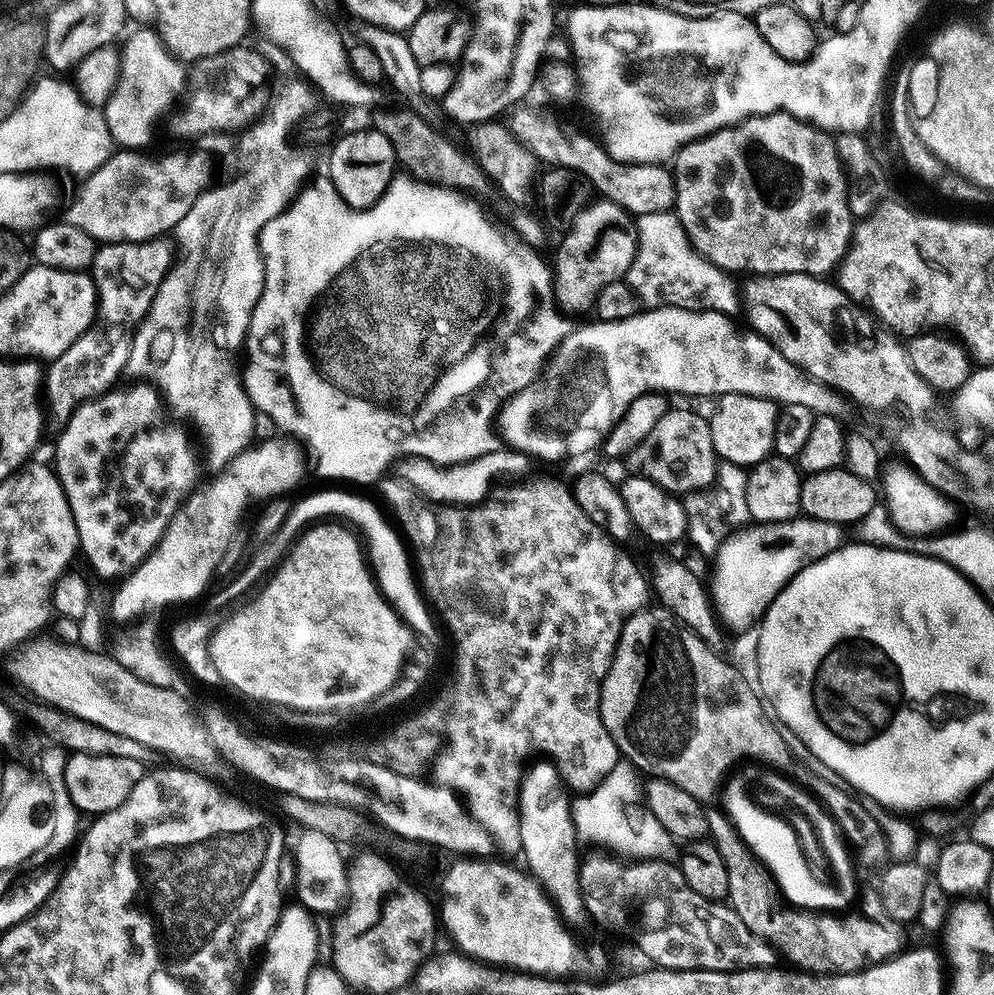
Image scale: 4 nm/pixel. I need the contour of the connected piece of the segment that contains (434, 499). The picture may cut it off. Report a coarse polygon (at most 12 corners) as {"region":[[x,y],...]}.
{"region":[[497,447],[461,464],[396,460],[395,475],[434,504],[471,506],[516,468]]}

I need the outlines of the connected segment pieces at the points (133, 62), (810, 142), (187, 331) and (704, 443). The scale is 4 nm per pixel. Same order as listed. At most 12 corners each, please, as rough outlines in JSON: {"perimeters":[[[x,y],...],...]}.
{"perimeters":[[[155,27],[119,49],[102,111],[121,149],[144,150],[184,68]],[[825,129],[692,140],[674,211],[725,273],[827,277],[854,217]],[[165,278],[132,337],[141,376],[216,460],[253,443],[236,368],[252,309],[188,308]],[[673,407],[632,445],[631,475],[673,494],[715,481],[708,420]]]}

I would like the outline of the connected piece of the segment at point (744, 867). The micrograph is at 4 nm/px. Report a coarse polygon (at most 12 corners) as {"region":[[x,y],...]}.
{"region":[[708,812],[727,903],[789,965],[859,972],[897,920],[797,908],[727,815]]}

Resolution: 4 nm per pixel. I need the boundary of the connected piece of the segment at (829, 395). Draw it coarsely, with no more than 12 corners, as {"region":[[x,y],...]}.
{"region":[[723,312],[573,327],[498,411],[540,460],[603,445],[643,392],[841,393]]}

